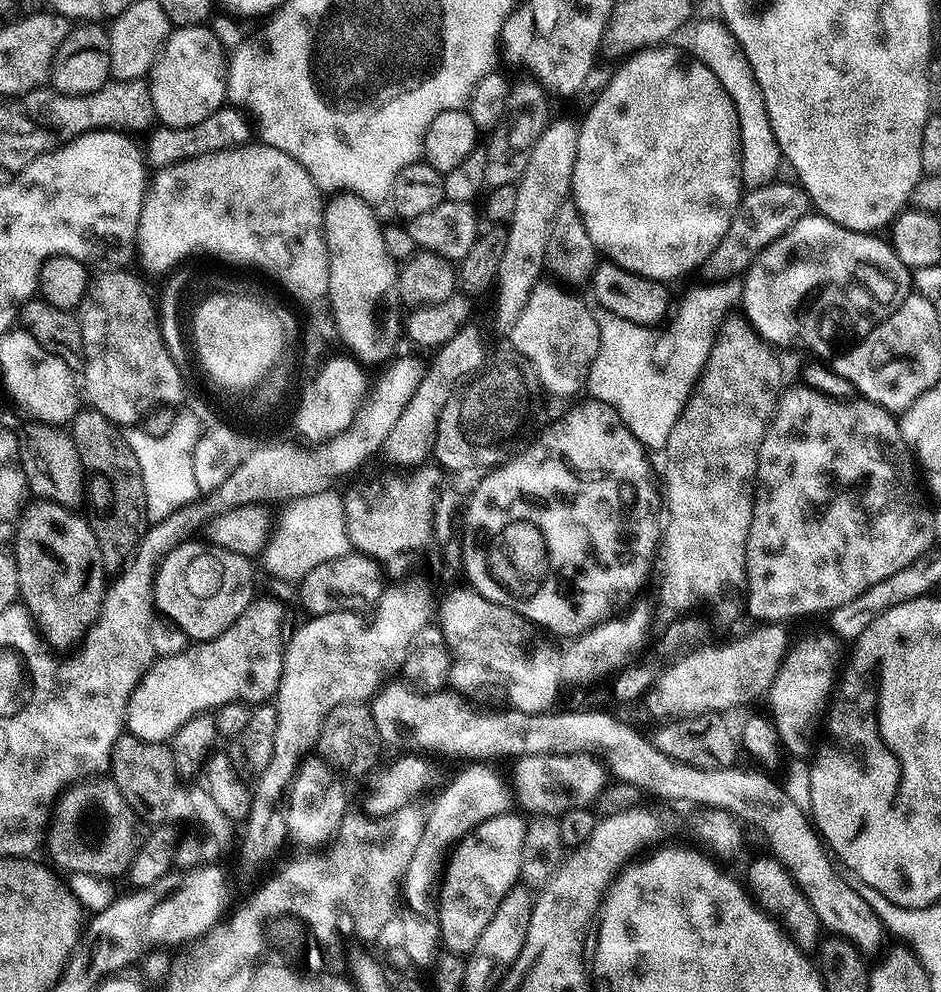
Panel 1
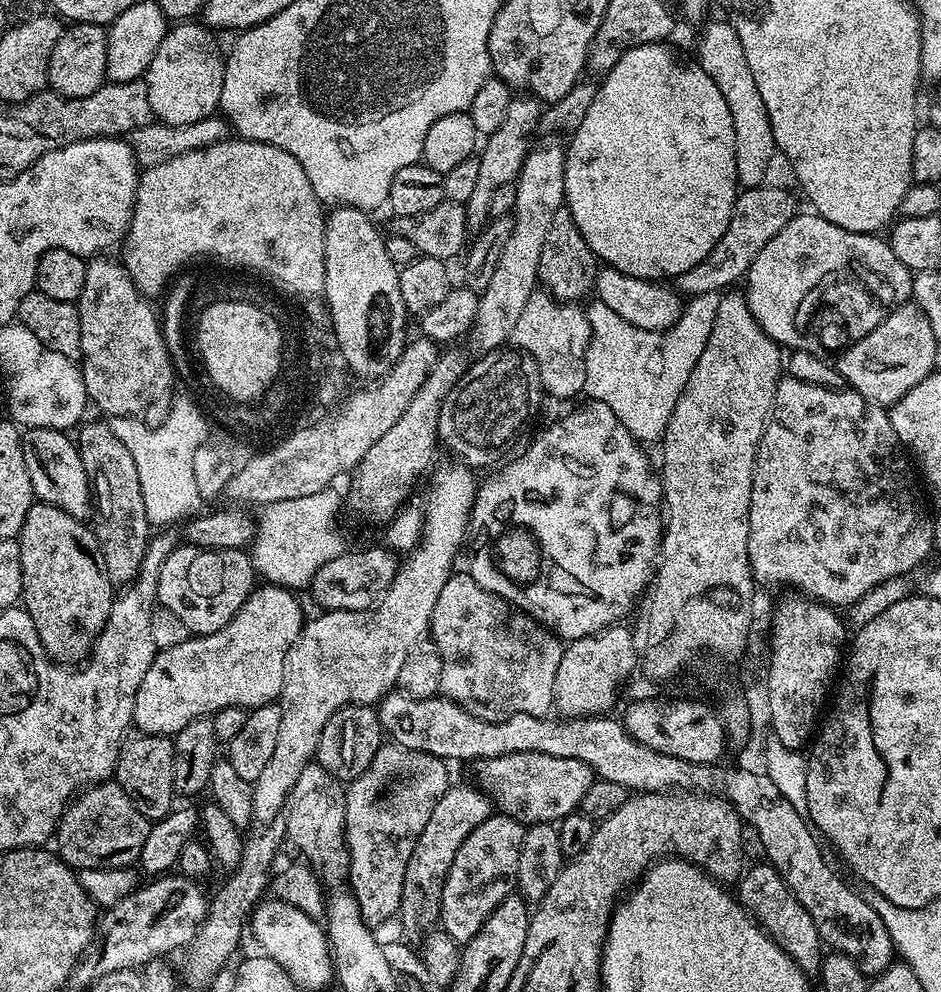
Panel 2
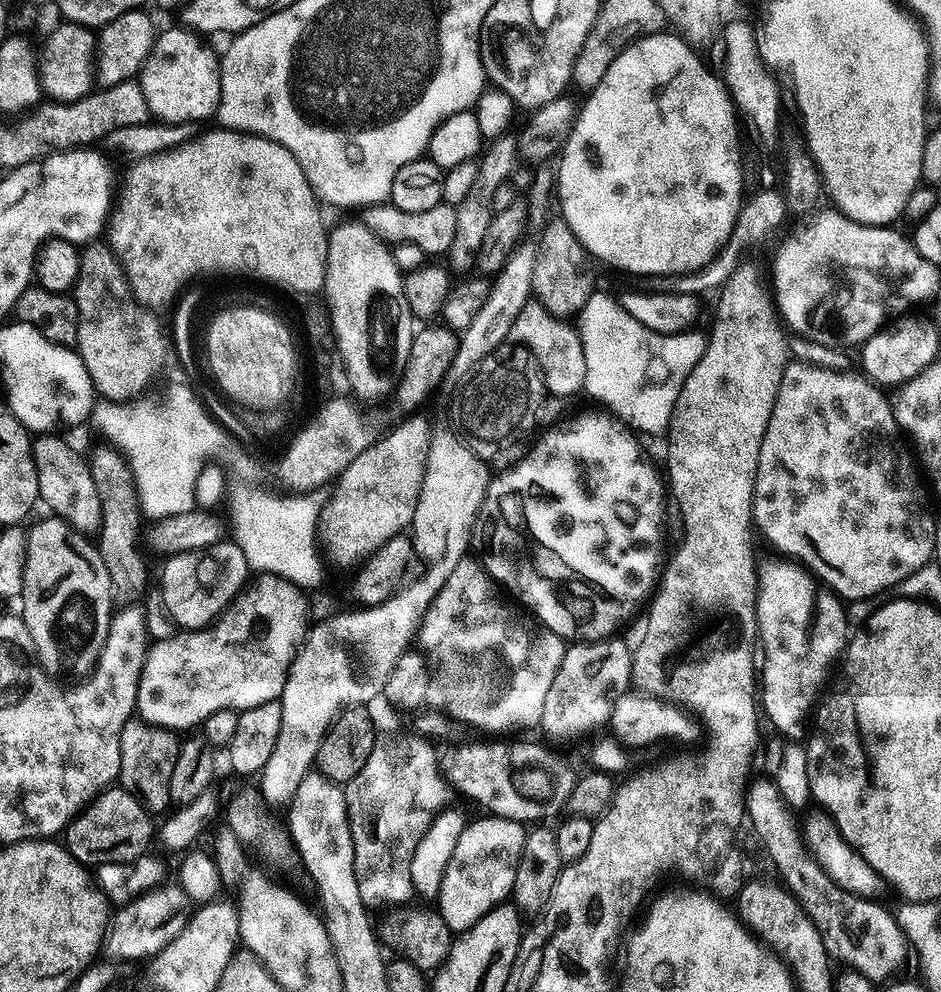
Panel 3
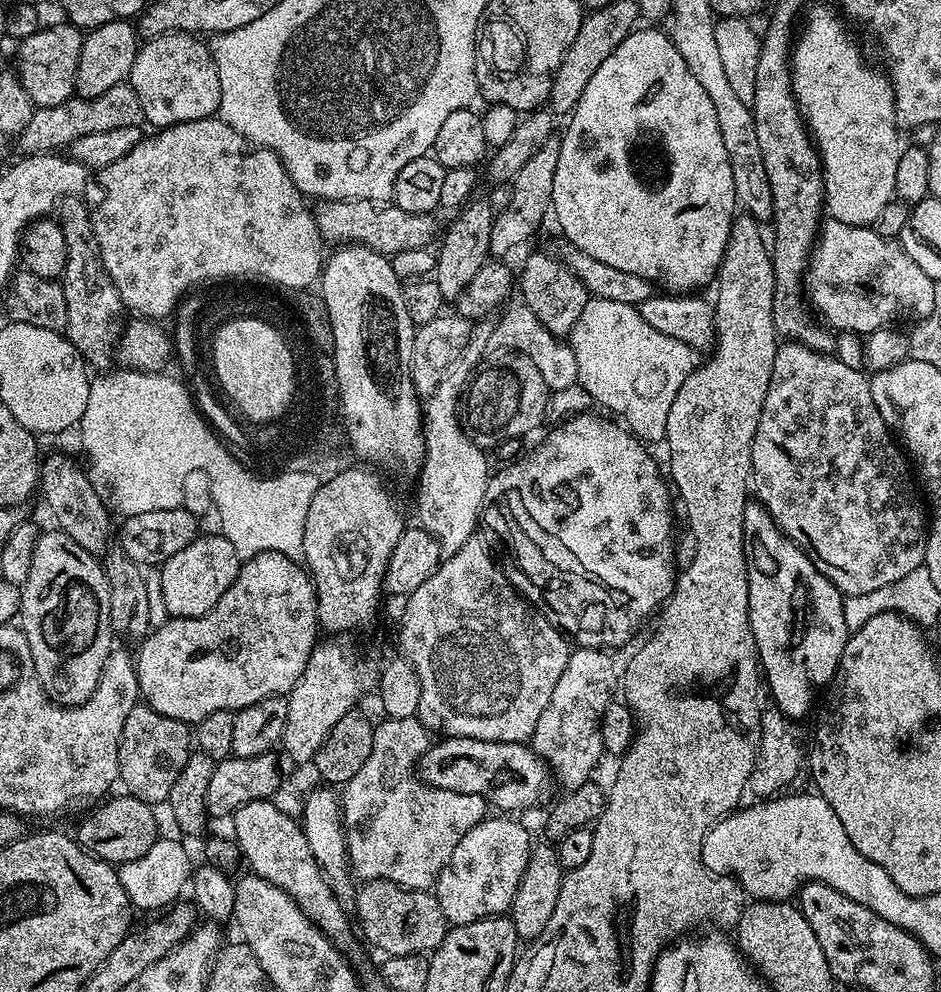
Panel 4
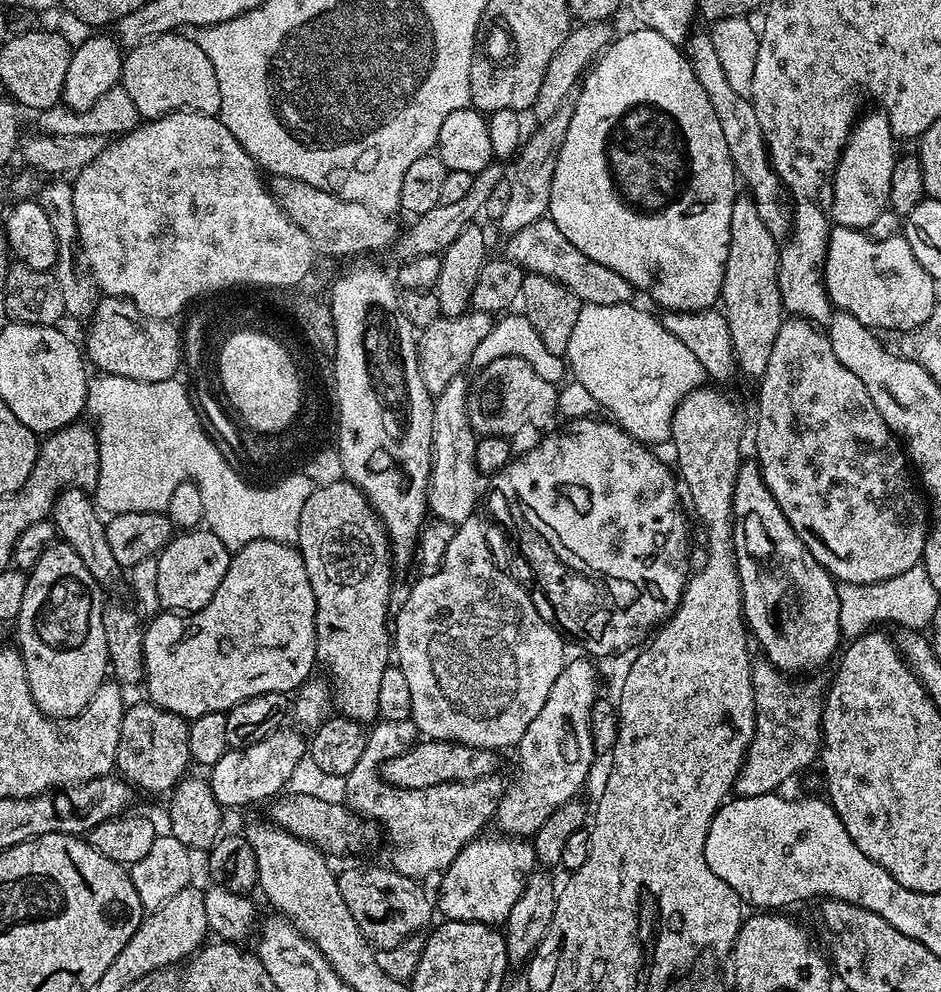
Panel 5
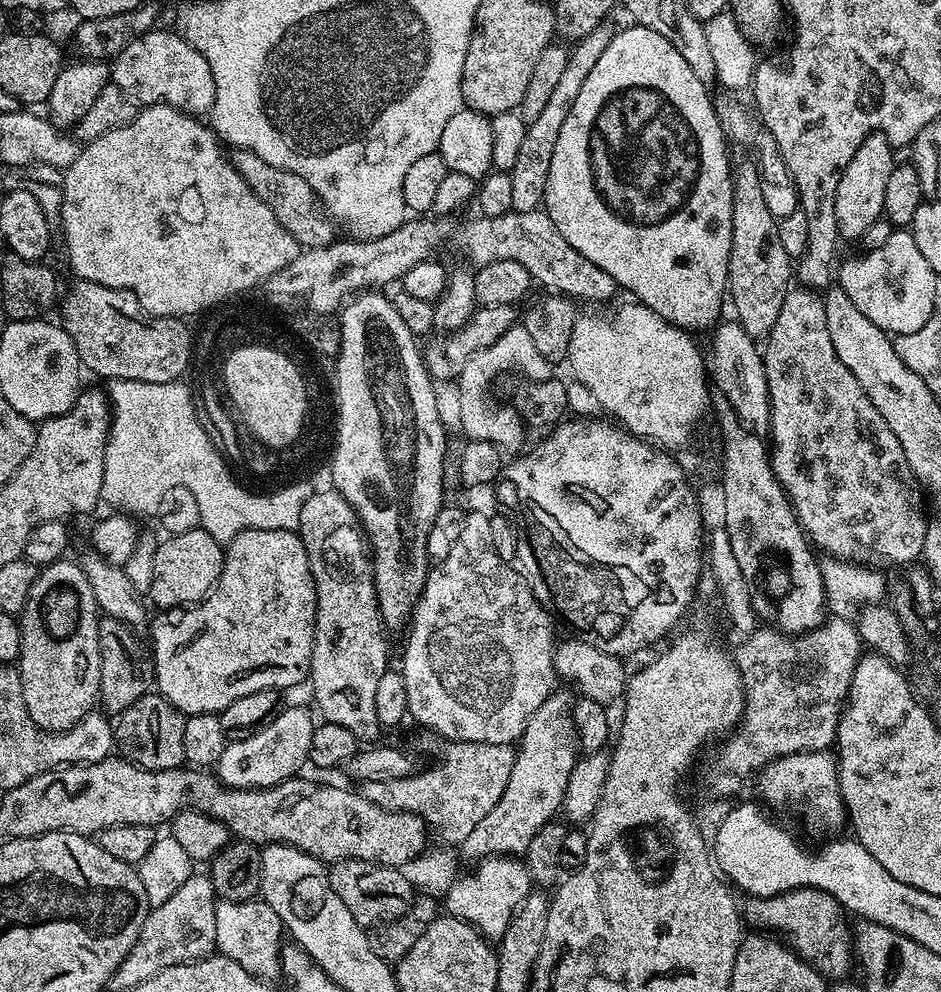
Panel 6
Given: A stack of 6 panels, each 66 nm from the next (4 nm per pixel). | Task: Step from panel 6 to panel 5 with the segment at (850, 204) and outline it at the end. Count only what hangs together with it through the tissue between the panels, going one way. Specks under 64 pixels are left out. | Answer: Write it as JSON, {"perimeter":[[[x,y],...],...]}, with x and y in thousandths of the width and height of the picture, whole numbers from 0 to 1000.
{"perimeter":[[[930,111],[923,117],[915,116],[911,120],[905,135],[901,139],[901,146],[893,156],[893,162],[888,173],[884,177],[884,212],[883,219],[892,229],[912,230],[915,232],[926,231],[926,226],[935,218],[935,213],[945,209],[946,181],[954,158],[953,138],[948,136],[948,128],[938,112]]]}

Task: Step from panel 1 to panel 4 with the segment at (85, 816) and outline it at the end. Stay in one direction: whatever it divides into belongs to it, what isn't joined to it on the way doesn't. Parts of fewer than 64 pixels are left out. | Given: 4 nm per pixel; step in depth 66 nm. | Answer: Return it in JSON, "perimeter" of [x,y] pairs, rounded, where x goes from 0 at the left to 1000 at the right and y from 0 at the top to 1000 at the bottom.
{"perimeter":[[[126,800],[128,802],[123,802],[120,804],[120,806],[112,805],[109,808],[112,810],[106,810],[103,813],[102,816],[99,817],[98,820],[95,821],[94,824],[90,825],[89,828],[85,831],[85,836],[82,837],[82,839],[79,839],[79,846],[81,850],[85,851],[89,856],[92,857],[92,859],[97,859],[99,863],[102,863],[106,867],[112,867],[113,870],[120,872],[120,873],[126,873],[132,870],[140,870],[145,865],[150,865],[162,853],[164,853],[166,847],[168,846],[168,839],[166,839],[166,823],[164,820],[163,811],[156,810],[155,808],[151,808],[147,804],[142,804],[141,802],[135,801],[135,800]]]}

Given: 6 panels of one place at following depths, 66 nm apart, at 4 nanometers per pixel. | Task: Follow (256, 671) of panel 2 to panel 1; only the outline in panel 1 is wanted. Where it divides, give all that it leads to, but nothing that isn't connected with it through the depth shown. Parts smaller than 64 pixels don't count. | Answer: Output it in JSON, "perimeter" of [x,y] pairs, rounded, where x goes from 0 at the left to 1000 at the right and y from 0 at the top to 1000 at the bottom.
{"perimeter":[[[269,604],[268,609],[227,645],[205,648],[197,657],[185,661],[171,661],[157,672],[157,677],[147,688],[147,692],[138,700],[134,734],[137,739],[155,748],[182,747],[184,740],[202,724],[222,716],[234,714],[250,706],[265,712],[275,712],[288,707],[298,691],[298,680],[302,670],[302,651],[304,637],[298,632],[302,629],[302,617],[289,605]]]}

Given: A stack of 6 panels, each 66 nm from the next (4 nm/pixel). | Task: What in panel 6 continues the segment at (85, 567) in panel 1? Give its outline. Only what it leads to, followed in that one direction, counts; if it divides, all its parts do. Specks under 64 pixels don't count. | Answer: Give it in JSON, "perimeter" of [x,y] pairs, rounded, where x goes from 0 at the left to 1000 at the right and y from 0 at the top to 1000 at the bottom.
{"perimeter":[[[65,563],[41,574],[24,617],[20,618],[21,660],[19,676],[23,700],[32,724],[50,738],[68,738],[103,713],[106,705],[106,656],[104,631],[107,618],[102,611],[100,595],[80,564]]]}

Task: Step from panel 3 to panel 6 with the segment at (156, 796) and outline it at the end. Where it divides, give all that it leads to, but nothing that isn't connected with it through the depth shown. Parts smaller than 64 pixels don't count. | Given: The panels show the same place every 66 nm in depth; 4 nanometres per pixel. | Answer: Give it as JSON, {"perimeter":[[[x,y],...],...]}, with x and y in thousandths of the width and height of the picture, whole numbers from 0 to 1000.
{"perimeter":[[[158,700],[147,704],[121,730],[121,754],[131,765],[160,778],[192,773],[197,769],[193,740],[198,723],[174,702]]]}

